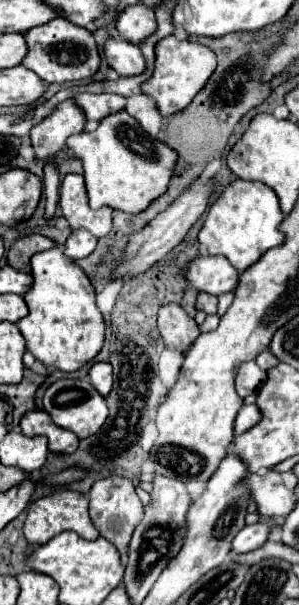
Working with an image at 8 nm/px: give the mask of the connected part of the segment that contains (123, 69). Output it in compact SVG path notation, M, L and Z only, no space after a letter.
M107 38L103 44L107 64L119 76L135 76L145 70L145 60L137 44L131 44L123 38Z

